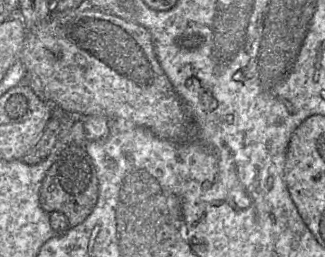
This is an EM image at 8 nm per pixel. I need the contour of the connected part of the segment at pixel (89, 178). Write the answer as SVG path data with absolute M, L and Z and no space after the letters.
M70 144L61 151L43 179L39 202L42 209L49 214L55 211L63 213L71 228L81 224L91 214L98 193L97 174L85 146Z

